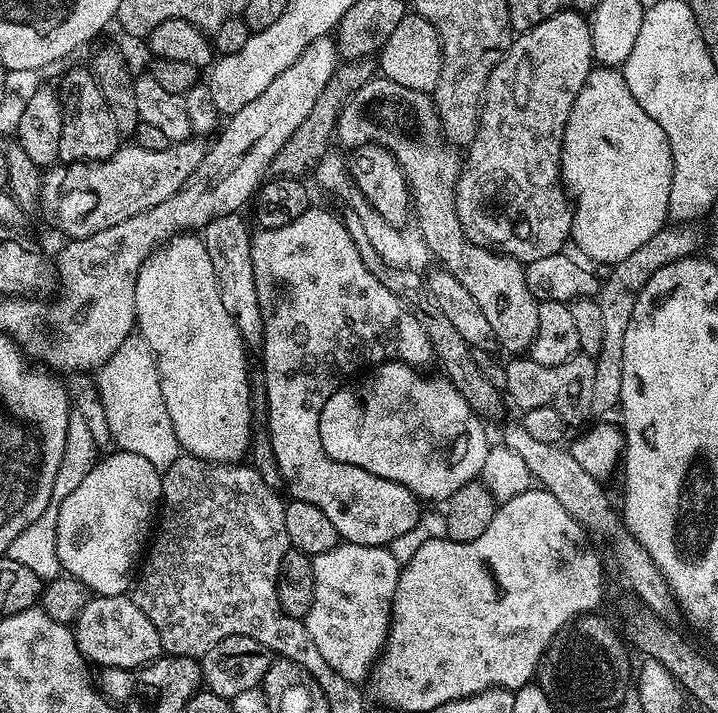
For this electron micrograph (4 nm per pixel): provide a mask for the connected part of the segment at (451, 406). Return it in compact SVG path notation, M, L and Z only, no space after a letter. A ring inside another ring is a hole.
M385 361L377 365L374 369L371 369L368 373L365 373L363 375L365 376L364 378L352 384L345 383L343 386L337 388L336 392L327 399L325 406L322 408L322 413L319 415L319 441L327 456L334 458L335 461L356 465L360 469L374 474L376 477L394 481L399 487L409 489L421 501L440 500L440 502L446 502L453 496L456 490L462 488L468 482L475 481L481 475L484 462L486 462L486 456L488 456L492 446L490 441L488 442L488 434L484 428L486 426L483 419L476 415L476 412L462 398L461 392L452 383L442 376L437 376L438 378L424 378L417 372L419 371L415 367L403 361Z

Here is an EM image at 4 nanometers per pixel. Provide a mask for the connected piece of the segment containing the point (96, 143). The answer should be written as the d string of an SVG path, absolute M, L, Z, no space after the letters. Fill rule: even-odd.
M87 67L72 68L64 76L62 107L66 113L62 138L60 139L59 159L64 164L86 164L89 160L108 160L122 144L120 131L114 126L110 106L102 98L96 79Z

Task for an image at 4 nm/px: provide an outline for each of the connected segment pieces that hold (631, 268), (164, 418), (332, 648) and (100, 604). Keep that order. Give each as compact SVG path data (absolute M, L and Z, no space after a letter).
M672 222L660 228L654 238L650 238L643 246L638 246L634 254L622 258L622 262L611 265L608 277L603 277L598 303L602 310L603 337L602 350L596 357L596 373L594 374L593 413L608 412L615 409L622 394L622 342L626 338L626 326L630 326L630 318L634 314L634 306L650 278L662 266L670 266L679 260L685 260L697 251L700 244L700 232L692 222Z
M139 334L128 336L95 376L94 387L105 410L111 443L125 452L142 454L155 468L169 468L182 455L182 449L162 398L160 375L148 343Z
M341 542L335 548L326 550L326 554L312 557L314 572L314 602L310 606L306 623L310 630L310 638L314 638L314 646L318 646L318 654L342 674L342 678L353 682L367 681L373 664L384 649L384 641L388 638L388 630L392 622L392 603L394 590L398 586L398 578L402 565L395 560L388 546L375 548L361 544Z
M93 595L86 602L82 611L74 619L76 645L83 653L85 660L93 665L100 664L104 668L140 668L143 664L157 659L162 649L158 630L154 630L154 622L142 614L136 601L123 596Z

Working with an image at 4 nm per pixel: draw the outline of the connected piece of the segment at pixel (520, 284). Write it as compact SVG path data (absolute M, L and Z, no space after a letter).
M373 78L366 82L360 89L358 89L353 95L346 101L343 110L340 112L334 129L335 139L340 139L345 144L348 150L353 148L359 148L361 144L378 144L382 148L388 149L392 156L398 162L401 172L404 173L404 178L407 181L408 190L411 196L410 200L410 212L414 217L414 224L416 220L416 228L420 231L420 236L424 239L424 244L437 256L439 263L449 272L454 274L454 278L458 278L458 282L462 282L462 286L466 286L466 291L470 293L470 298L474 298L474 302L478 302L479 309L482 310L482 314L486 318L486 322L490 322L490 330L494 330L494 338L496 344L499 347L504 347L506 351L512 352L508 354L524 354L531 349L534 342L534 334L538 330L538 306L540 301L534 298L534 295L530 294L530 290L527 289L526 278L524 277L525 265L519 260L514 260L510 256L503 254L497 254L495 251L489 250L487 247L473 244L464 234L464 228L460 225L460 219L456 214L456 182L460 177L460 170L462 167L462 152L455 144L448 143L444 138L444 133L440 130L440 119L436 113L436 101L429 93L419 92L418 90L406 90L406 86L398 86L398 82L393 80L386 80L383 78Z

